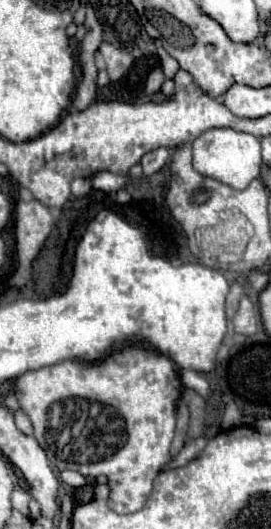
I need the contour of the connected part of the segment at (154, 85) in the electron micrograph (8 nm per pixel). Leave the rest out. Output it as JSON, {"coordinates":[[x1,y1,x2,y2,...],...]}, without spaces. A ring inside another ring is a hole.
{"coordinates":[[158,65,158,67,154,67,154,69,148,73,148,77,146,77,146,85,144,85,144,87,146,87,146,93,152,95,152,93,160,91,162,81,164,81,164,71,162,71,162,67]]}

